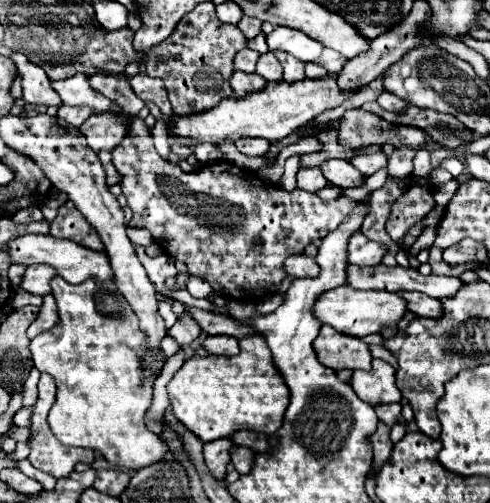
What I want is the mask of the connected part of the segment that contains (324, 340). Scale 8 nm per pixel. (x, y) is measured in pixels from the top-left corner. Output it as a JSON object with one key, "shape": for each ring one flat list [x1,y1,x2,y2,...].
{"shape":[[321,326,319,336,313,342,317,358,323,366,333,370,369,370,371,368,371,352,367,344,359,338,339,334,331,326]]}

